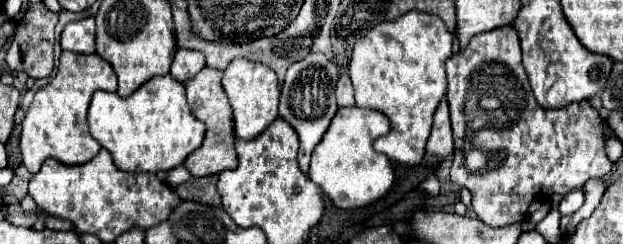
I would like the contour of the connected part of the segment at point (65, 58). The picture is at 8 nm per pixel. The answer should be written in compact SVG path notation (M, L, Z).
M63 52L59 58L57 76L41 90L35 92L35 98L25 114L21 124L21 156L29 172L37 172L47 158L55 158L63 164L85 164L97 156L101 144L89 134L87 128L87 106L95 90L115 90L117 76L107 60L97 54L75 54Z

